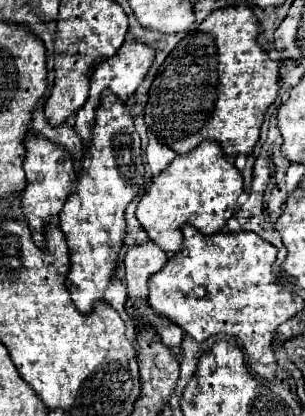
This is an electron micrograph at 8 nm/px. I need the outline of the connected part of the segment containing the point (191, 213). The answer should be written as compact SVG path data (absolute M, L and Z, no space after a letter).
M204 139L190 153L176 155L162 173L152 177L150 187L136 207L136 217L158 247L162 247L166 253L176 253L182 247L182 225L194 225L204 235L222 231L226 221L238 209L240 193L240 171L228 161L216 141Z

